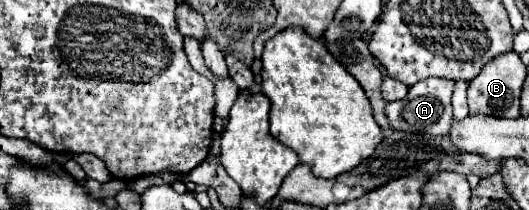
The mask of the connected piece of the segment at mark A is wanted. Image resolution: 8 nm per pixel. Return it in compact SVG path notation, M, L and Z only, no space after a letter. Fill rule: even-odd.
M422 79L408 89L408 95L400 101L392 101L386 105L386 115L390 121L390 129L396 131L420 131L426 135L446 135L452 123L452 97L454 81L450 79Z

